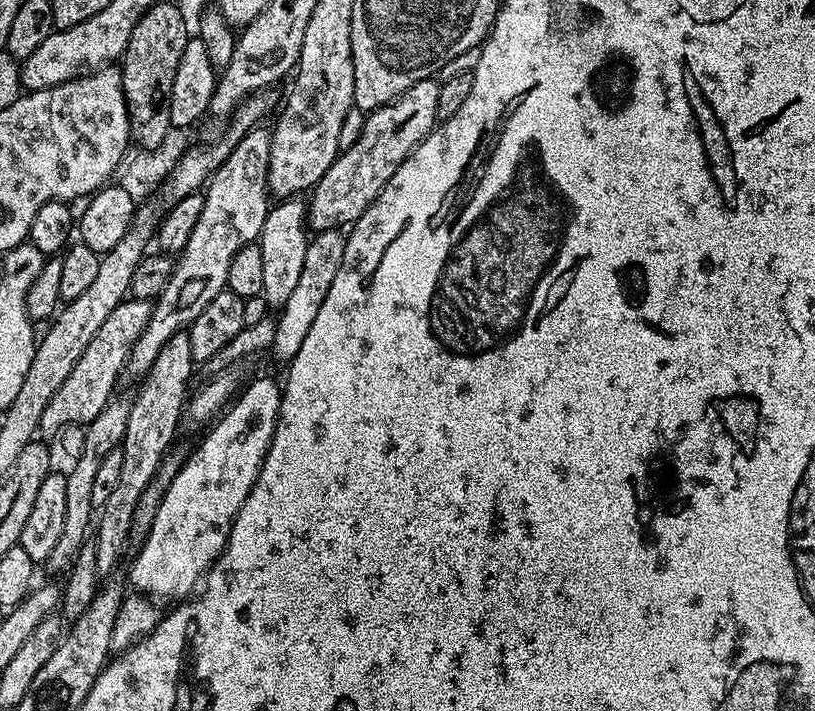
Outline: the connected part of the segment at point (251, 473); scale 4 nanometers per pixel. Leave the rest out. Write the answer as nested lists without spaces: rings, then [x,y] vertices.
[[[256,380],[249,386],[248,393],[246,392],[247,388],[243,395],[207,429],[208,437],[190,452],[174,482],[170,482],[162,498],[162,506],[158,506],[158,514],[154,514],[154,526],[150,526],[148,537],[139,545],[140,553],[133,560],[132,569],[128,572],[133,586],[136,587],[133,589],[137,593],[159,598],[161,601],[172,600],[171,602],[180,602],[191,597],[201,587],[209,568],[216,563],[228,545],[228,535],[236,521],[238,510],[242,510],[242,502],[246,502],[262,470],[264,455],[272,445],[280,413],[282,388],[279,383],[275,384],[272,380]]]

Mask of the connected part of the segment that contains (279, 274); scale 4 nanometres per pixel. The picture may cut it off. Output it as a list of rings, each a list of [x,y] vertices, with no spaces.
[[[284,198],[269,207],[258,241],[262,250],[262,290],[269,309],[283,308],[286,298],[290,298],[299,276],[302,275],[302,265],[306,259],[306,246],[309,239],[308,206],[303,199]]]

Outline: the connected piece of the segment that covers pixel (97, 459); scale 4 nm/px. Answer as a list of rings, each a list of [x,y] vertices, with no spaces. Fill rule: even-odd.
[[[113,398],[83,429],[84,449],[80,457],[72,464],[72,469],[66,472],[66,530],[62,538],[58,538],[58,546],[54,546],[50,558],[46,561],[46,568],[52,572],[63,573],[72,567],[72,561],[76,559],[78,550],[86,543],[87,534],[90,532],[90,525],[94,520],[94,509],[90,502],[90,494],[94,491],[94,478],[98,474],[98,466],[102,466],[102,458],[110,454],[110,450],[121,447],[126,434],[126,420],[130,418],[131,403],[126,399]]]

